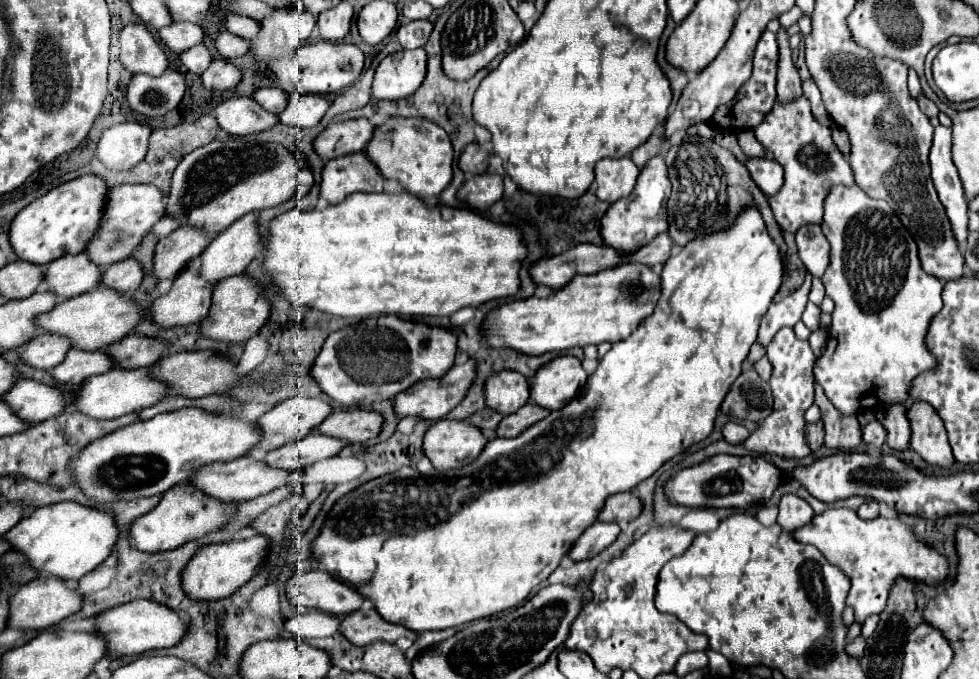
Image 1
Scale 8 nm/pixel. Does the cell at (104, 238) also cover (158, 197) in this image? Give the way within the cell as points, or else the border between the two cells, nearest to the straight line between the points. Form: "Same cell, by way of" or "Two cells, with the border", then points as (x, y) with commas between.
Same cell, by way of (125, 213)

